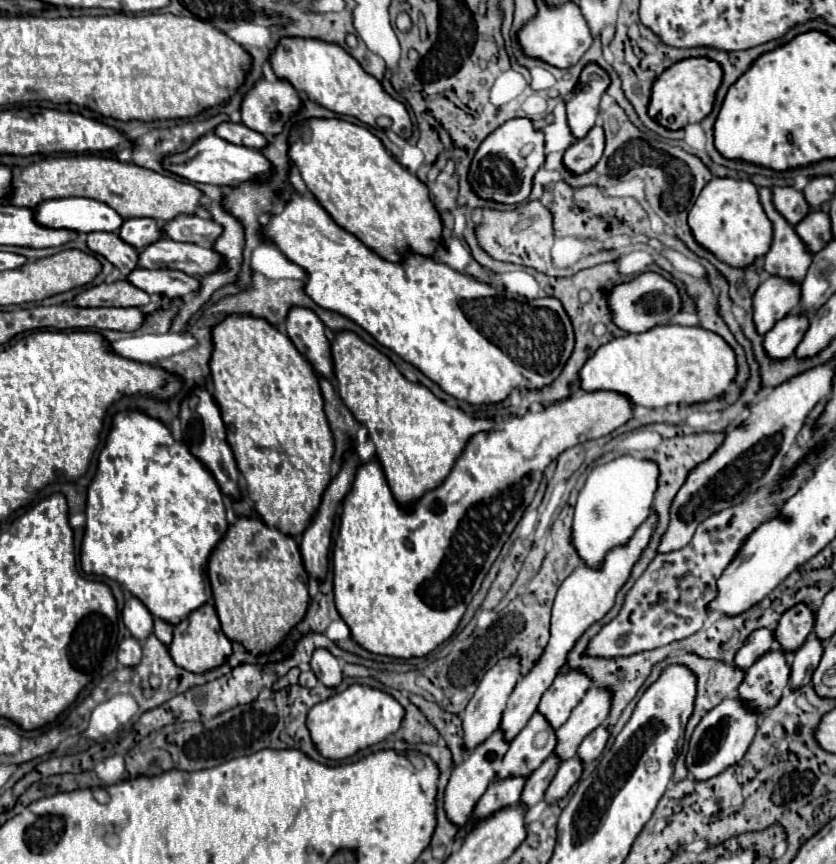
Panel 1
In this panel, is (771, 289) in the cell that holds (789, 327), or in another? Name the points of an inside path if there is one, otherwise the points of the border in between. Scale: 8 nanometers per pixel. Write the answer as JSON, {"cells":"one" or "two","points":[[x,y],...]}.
{"cells":"two","points":[[762,336],[765,336],[777,324],[777,321],[781,321],[787,315],[798,312]]}

